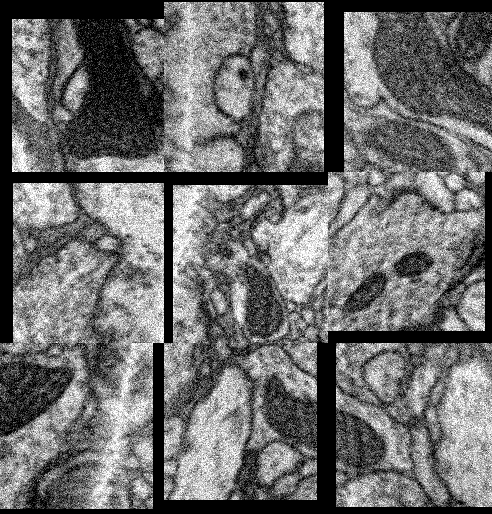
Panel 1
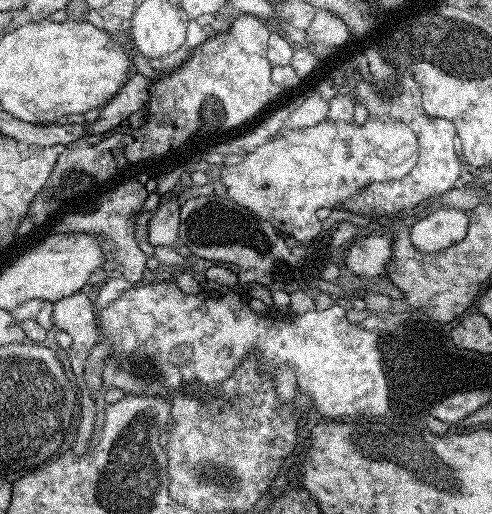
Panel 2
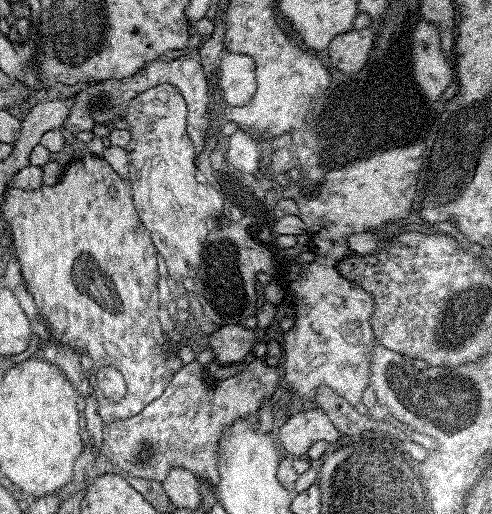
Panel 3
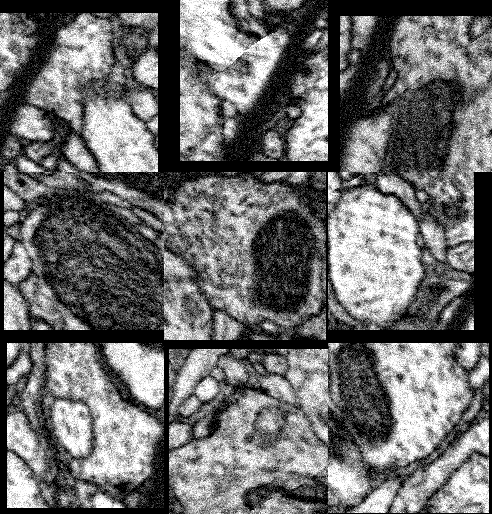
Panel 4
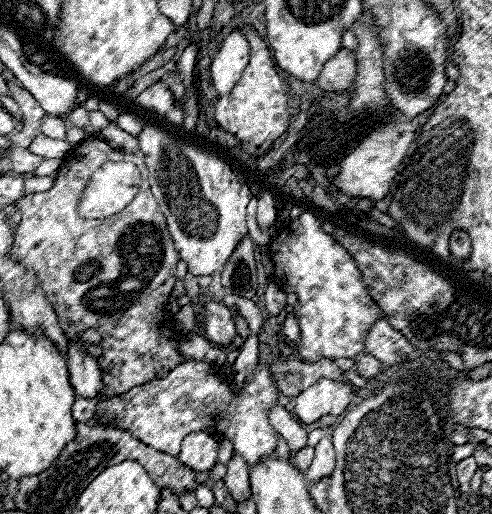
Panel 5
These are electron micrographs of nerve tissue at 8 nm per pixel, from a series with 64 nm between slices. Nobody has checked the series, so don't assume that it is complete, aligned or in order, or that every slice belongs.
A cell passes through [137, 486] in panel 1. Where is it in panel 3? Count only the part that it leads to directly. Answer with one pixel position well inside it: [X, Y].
[307, 480]

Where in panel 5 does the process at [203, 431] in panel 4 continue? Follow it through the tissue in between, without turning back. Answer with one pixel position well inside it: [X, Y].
[34, 185]

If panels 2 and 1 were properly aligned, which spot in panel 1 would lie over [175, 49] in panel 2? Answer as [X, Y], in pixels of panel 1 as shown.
[469, 289]

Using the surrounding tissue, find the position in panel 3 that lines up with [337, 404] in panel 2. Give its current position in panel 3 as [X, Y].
[409, 200]

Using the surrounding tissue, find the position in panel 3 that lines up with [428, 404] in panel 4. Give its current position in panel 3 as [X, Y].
[137, 38]

